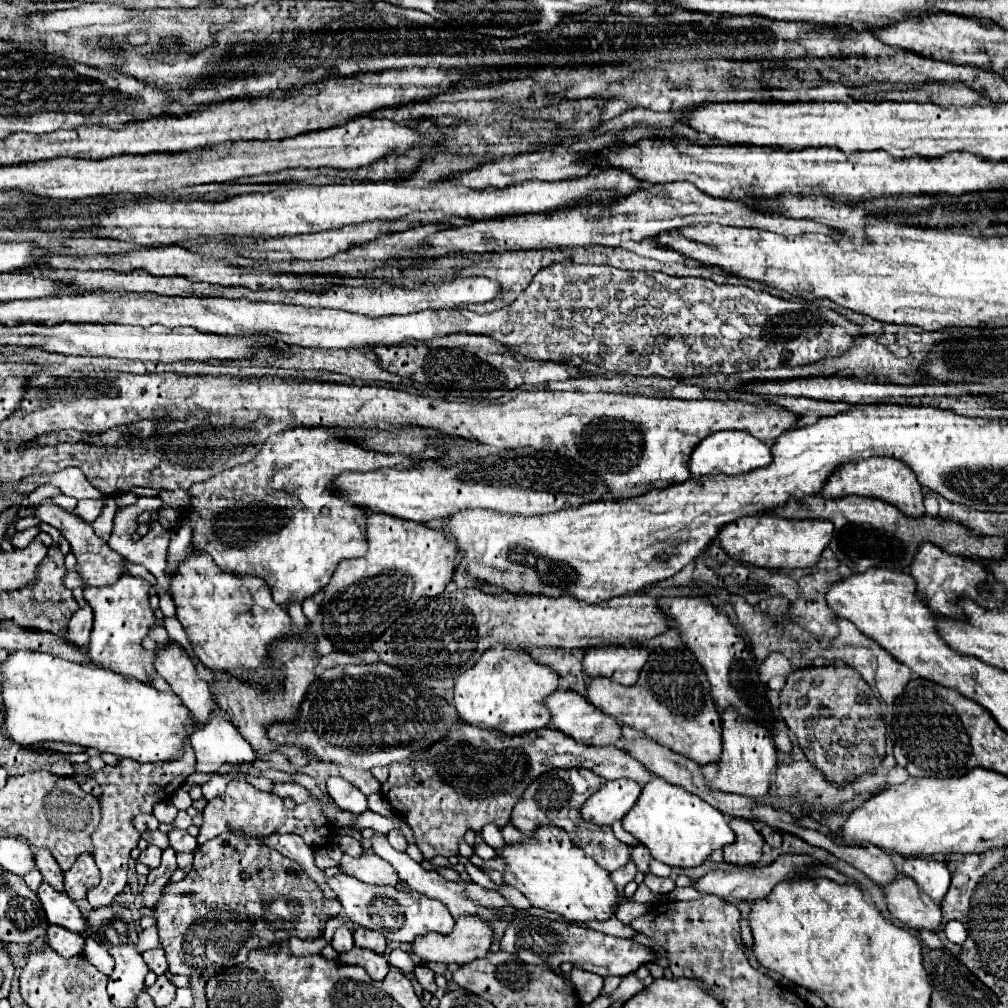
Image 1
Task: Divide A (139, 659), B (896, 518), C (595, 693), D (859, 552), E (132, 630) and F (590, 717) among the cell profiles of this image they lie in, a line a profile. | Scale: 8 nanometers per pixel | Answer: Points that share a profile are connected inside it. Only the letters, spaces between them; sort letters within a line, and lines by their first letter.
A E
B D
C
F

